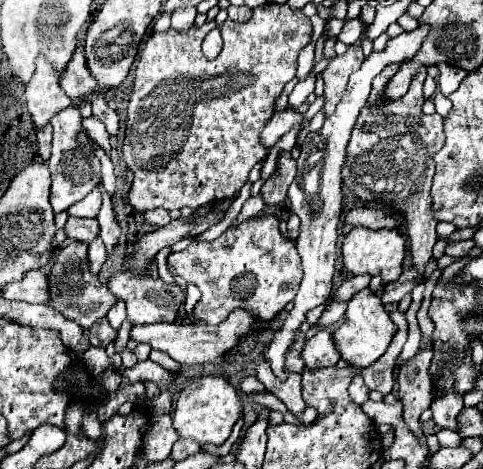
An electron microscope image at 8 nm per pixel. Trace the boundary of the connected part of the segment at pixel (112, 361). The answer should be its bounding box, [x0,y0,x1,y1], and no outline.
[83,346,122,377]

